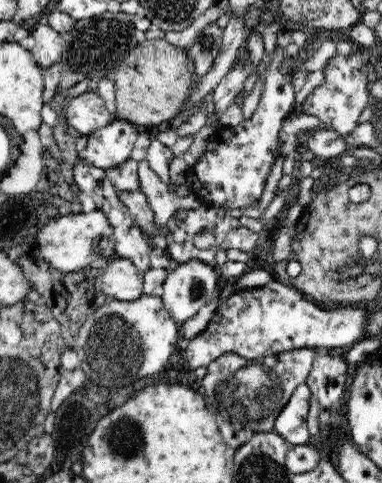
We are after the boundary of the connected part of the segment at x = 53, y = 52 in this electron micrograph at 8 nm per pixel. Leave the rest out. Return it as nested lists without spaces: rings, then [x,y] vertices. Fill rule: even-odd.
[[[45,20],[36,27],[31,34],[34,37],[34,46],[31,49],[36,63],[42,68],[50,67],[60,60],[64,49],[64,39]]]

